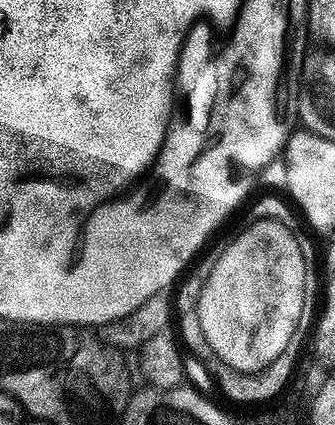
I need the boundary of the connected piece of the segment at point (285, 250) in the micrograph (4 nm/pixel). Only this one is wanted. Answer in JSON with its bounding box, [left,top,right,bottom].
[199,221,309,373]

